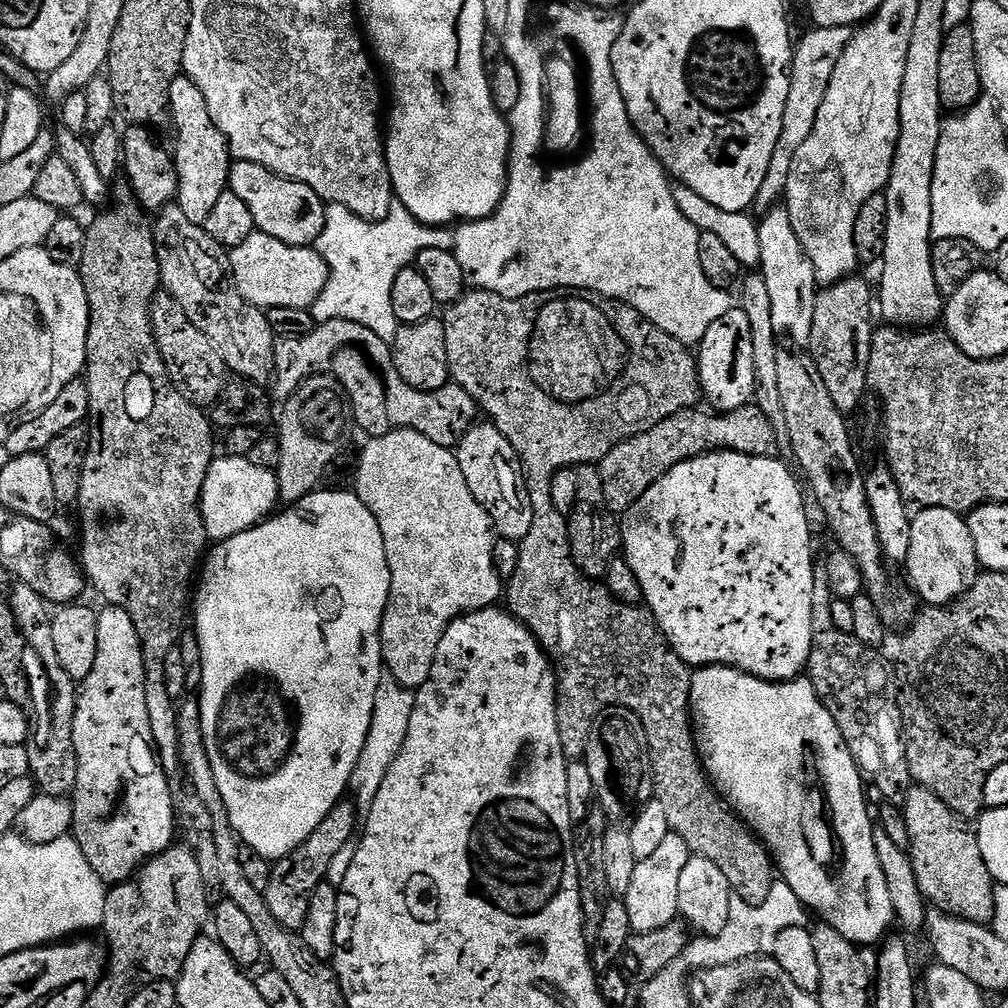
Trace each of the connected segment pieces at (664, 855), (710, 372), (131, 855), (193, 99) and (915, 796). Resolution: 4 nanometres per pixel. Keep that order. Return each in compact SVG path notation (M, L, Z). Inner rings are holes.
M674 834L662 838L661 844L650 854L650 858L636 861L634 878L630 878L630 886L622 894L626 914L630 914L630 926L633 933L658 930L663 924L677 919L678 878L686 866L690 853L686 842Z
M733 310L706 330L698 345L698 367L703 395L720 407L717 409L740 408L755 397L754 342L750 342L750 326L744 315Z
M111 606L101 607L98 612L98 658L94 662L94 670L79 685L76 697L76 713L74 714L74 750L78 754L78 782L76 789L72 791L70 801L73 808L73 822L71 835L78 842L86 862L98 874L98 878L104 881L105 885L115 886L131 881L136 873L143 868L147 860L153 856L162 854L168 848L173 847L172 840L178 836L178 823L176 818L176 805L174 803L173 785L169 784L168 776L164 772L164 767L160 764L160 758L156 754L156 749L152 747L152 735L150 734L150 714L146 714L146 670L144 669L144 651L138 638L138 630L134 630L134 622L130 619L130 614L126 610Z
M178 75L170 86L170 106L172 107L172 124L176 128L176 169L178 170L178 203L182 214L190 222L204 225L206 218L214 211L218 198L229 191L228 175L234 163L234 157L228 148L228 140L218 130L214 118L210 118L210 106L202 98L202 90L189 76Z
M909 787L902 811L906 818L906 830L910 830L910 846L907 851L912 858L914 878L918 878L918 886L925 901L935 911L944 912L947 916L956 916L959 920L969 920L975 924L991 925L997 885L990 870L986 870L986 862L982 862L982 850L978 846L975 827L957 812L950 810L950 806L946 806L946 802L942 802L942 798L938 798L938 794L934 794L929 788Z

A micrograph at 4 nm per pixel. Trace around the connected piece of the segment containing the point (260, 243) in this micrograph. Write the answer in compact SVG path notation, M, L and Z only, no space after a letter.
M259 230L250 234L242 246L231 249L230 276L246 302L255 308L311 309L328 282L328 263L315 247L295 248Z

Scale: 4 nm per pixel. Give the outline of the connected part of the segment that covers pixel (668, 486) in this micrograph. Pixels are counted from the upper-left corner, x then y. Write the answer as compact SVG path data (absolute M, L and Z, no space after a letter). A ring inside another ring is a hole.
M725 452L724 459L724 476L708 476L708 472L704 469L705 461L703 459L687 460L678 466L674 466L674 470L670 470L658 482L654 482L654 486L650 486L650 490L646 490L646 494L642 494L642 498L638 498L638 502L634 502L634 506L630 506L627 512L622 516L622 555L627 560L630 570L634 570L634 578L638 578L638 586L642 586L642 594L644 595L644 604L646 605L652 617L656 620L656 624L660 627L666 639L668 639L668 647L678 654L678 658L689 666L719 666L722 668L737 668L739 672L745 672L751 676L757 676L760 680L771 680L779 682L782 680L797 679L807 669L808 659L812 653L812 599L814 598L814 582L818 578L818 568L812 565L812 528L808 525L808 512L804 509L804 496L806 500L806 492L802 487L801 481L798 479L797 473L787 468L780 458L758 458L757 456L747 456L741 452Z

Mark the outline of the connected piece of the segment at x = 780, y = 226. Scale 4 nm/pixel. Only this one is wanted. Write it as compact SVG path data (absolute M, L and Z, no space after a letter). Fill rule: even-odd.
M787 207L767 209L761 216L764 217L758 220L758 242L762 242L762 258L758 272L764 277L770 293L774 330L777 337L784 339L785 336L797 344L793 344L797 349L804 350L810 342L810 330L814 330L814 306L818 295L814 266L804 252L798 234L794 234Z

